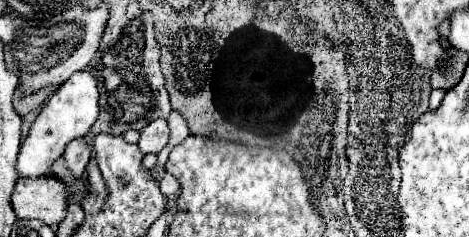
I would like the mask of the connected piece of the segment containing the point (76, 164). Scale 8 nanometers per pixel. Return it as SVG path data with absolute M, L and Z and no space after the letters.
M79 138L79 140L73 140L73 142L65 148L63 160L65 160L67 170L73 172L73 176L77 176L77 178L83 176L85 166L87 166L87 162L89 162L89 150L85 148L85 144L83 144L81 138Z

